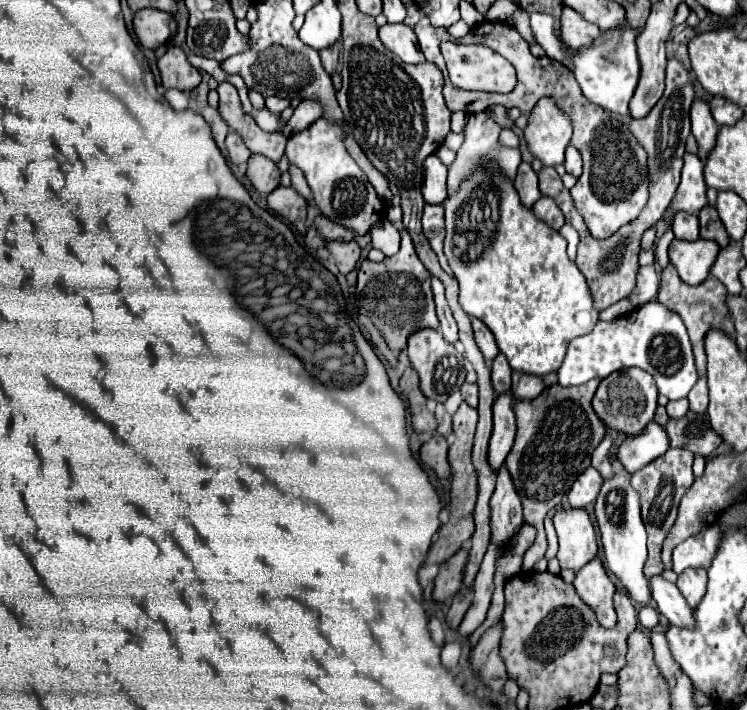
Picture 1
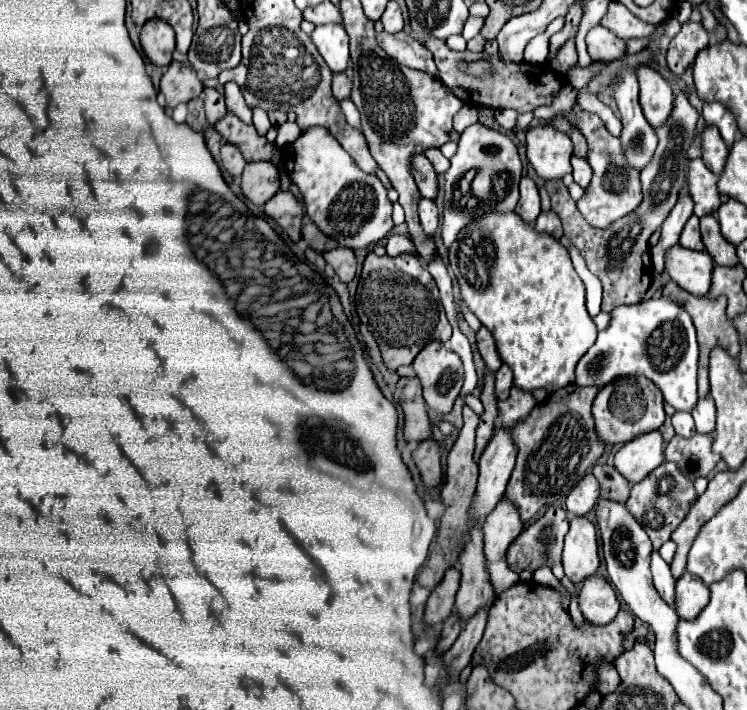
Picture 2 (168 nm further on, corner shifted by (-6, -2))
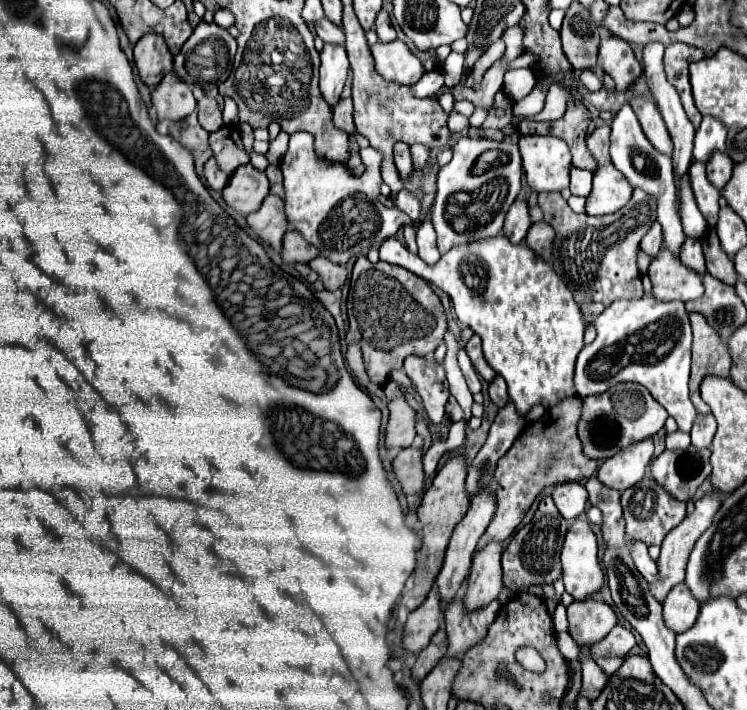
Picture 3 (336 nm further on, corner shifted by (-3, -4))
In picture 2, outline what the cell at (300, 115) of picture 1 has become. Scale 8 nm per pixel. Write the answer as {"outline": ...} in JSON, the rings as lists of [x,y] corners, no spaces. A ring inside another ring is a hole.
{"outline":[[[286,122],[286,124],[282,124],[282,126],[276,126],[276,132],[278,132],[276,144],[278,144],[278,146],[284,146],[284,144],[294,142],[294,140],[300,136],[302,130],[298,128],[296,122]]]}

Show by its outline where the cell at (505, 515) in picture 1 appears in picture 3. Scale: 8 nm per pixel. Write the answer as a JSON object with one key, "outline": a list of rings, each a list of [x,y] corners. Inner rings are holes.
{"outline":[[[491,540],[473,556],[473,566],[465,590],[465,604],[469,604],[469,610],[487,606],[503,592],[505,584],[501,572],[501,552],[503,542]]]}

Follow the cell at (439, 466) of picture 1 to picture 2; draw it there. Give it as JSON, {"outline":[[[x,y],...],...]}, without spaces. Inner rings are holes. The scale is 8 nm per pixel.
{"outline":[[[424,440],[418,444],[418,448],[412,452],[412,458],[420,470],[424,486],[432,488],[438,486],[442,480],[442,468],[440,468],[440,452],[438,442]]]}

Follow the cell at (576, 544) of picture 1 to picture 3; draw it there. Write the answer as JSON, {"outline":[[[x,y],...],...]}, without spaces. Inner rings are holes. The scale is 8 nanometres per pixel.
{"outline":[[[577,518],[569,526],[560,560],[565,590],[575,600],[583,600],[601,588],[603,570],[597,560],[597,538],[585,518]]]}

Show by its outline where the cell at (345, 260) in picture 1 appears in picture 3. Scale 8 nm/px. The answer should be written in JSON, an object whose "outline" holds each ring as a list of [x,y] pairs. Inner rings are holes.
{"outline":[[[319,256],[319,258],[311,260],[309,266],[315,272],[319,272],[319,276],[321,276],[321,280],[323,280],[323,284],[325,284],[327,290],[337,290],[347,280],[347,268],[345,268],[345,264],[335,264],[335,262]]]}

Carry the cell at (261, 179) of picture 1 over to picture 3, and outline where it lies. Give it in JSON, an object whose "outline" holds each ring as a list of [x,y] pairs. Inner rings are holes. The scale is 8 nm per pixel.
{"outline":[[[251,164],[237,168],[231,174],[229,184],[223,188],[225,202],[243,216],[255,212],[267,194],[269,194],[269,180],[265,172],[253,168]]]}

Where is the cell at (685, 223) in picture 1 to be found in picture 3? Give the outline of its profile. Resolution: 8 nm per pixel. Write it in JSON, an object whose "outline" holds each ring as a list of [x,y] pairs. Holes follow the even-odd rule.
{"outline":[[[687,238],[681,246],[679,258],[681,258],[681,262],[685,262],[685,266],[693,266],[693,268],[697,268],[699,274],[705,274],[705,260],[703,260],[703,250],[701,250],[699,240]]]}

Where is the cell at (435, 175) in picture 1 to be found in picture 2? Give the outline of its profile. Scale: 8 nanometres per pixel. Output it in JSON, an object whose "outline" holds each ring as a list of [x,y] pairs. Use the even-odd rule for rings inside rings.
{"outline":[[[414,154],[412,156],[412,176],[416,178],[416,186],[424,198],[434,200],[438,194],[436,186],[436,172],[428,158],[424,154]]]}

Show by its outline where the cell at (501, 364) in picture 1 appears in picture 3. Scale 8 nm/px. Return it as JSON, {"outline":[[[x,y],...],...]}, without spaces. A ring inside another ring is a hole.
{"outline":[[[495,376],[495,380],[489,384],[489,396],[491,396],[493,404],[499,406],[499,408],[503,408],[507,404],[507,400],[509,400],[507,384],[505,384],[505,380],[501,376]]]}

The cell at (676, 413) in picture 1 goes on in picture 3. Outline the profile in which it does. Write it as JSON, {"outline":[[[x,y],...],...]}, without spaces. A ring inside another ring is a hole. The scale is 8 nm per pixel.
{"outline":[[[675,430],[671,434],[667,434],[667,440],[665,440],[667,448],[669,450],[677,450],[677,448],[687,448],[691,444],[691,438],[689,438],[689,432],[683,432],[683,430]]]}

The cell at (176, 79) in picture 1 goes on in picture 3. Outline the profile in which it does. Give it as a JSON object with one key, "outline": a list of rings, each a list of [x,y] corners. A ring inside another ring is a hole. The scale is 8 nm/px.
{"outline":[[[169,72],[153,88],[153,106],[157,108],[159,120],[181,120],[195,110],[195,96],[187,82],[183,82],[175,72]]]}

